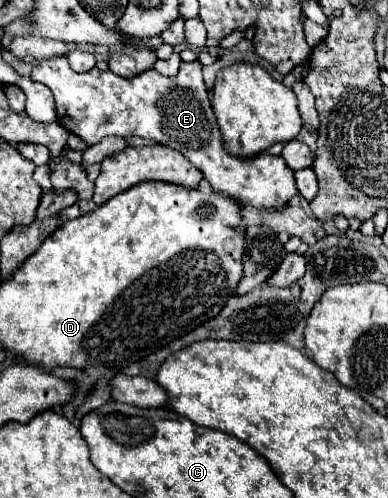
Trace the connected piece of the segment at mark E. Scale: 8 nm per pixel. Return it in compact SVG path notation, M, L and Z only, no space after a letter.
M52 57L34 67L32 79L48 85L52 91L58 123L88 145L94 145L104 137L152 139L180 151L204 173L204 179L214 191L224 193L242 205L250 203L262 209L282 209L286 207L286 201L298 193L294 171L284 165L282 157L270 155L268 151L258 153L258 157L234 157L226 151L198 61L182 61L180 71L174 77L164 77L154 69L148 69L126 79L96 67L88 73L76 73L68 67L66 57Z

